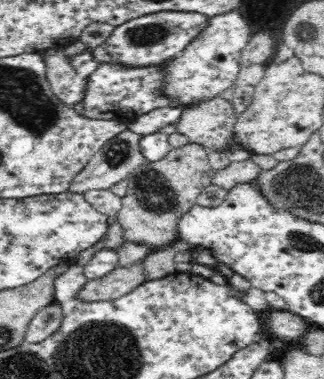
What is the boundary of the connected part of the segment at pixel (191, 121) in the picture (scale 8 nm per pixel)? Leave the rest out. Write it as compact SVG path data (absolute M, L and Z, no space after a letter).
M216 94L208 100L196 102L196 104L184 106L182 116L177 122L177 131L184 136L188 136L192 143L200 143L209 151L226 151L234 147L231 145L235 136L234 125L236 124L238 113L235 112L233 104Z

